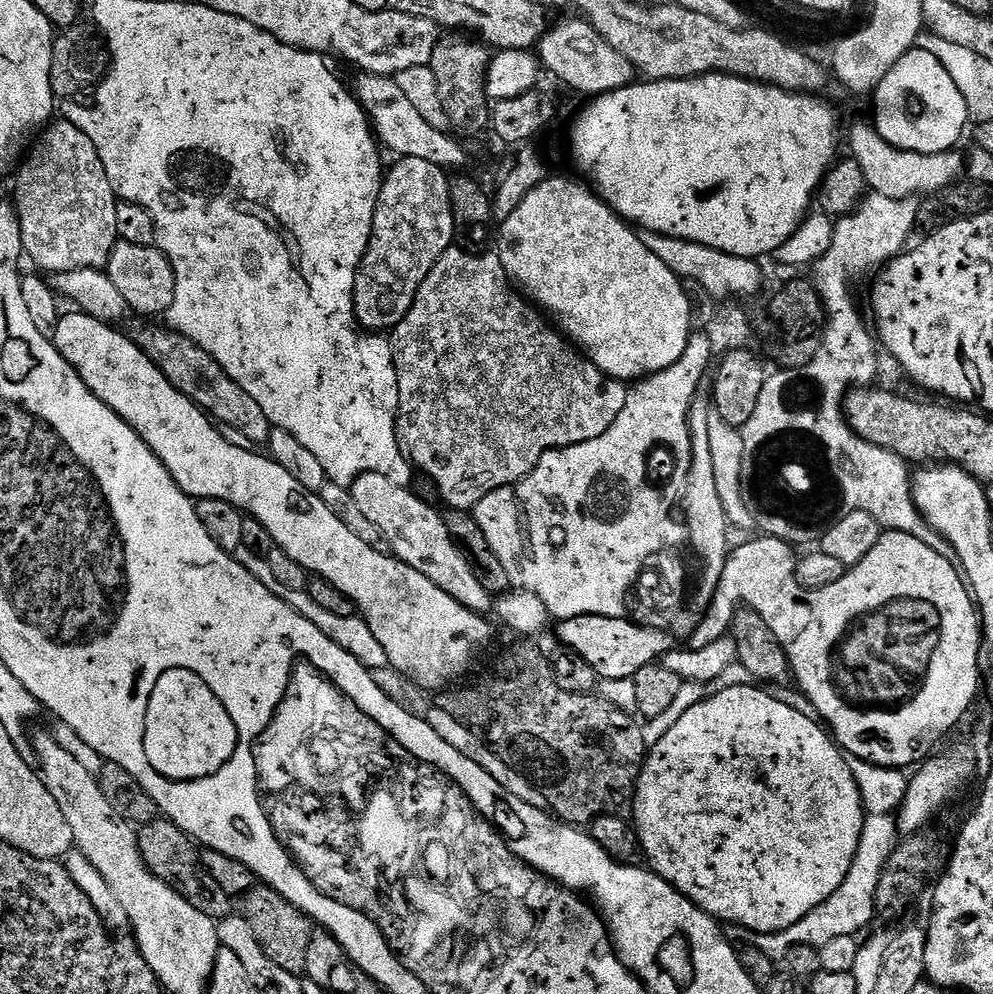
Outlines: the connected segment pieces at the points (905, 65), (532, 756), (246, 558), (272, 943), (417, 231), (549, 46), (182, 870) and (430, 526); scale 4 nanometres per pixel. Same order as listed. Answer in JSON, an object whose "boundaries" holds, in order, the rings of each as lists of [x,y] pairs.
{"boundaries":[[[[914,47],[893,66],[882,78],[874,91],[876,98],[876,120],[874,127],[890,146],[921,152],[938,154],[950,152],[964,136],[964,127],[970,124],[966,110],[966,98],[954,86],[954,78],[926,50]]],[[[520,642],[517,648],[512,648],[509,652],[504,652],[496,660],[496,665],[489,670],[485,676],[480,676],[473,682],[469,688],[456,688],[445,691],[441,700],[438,700],[439,707],[448,711],[454,719],[467,726],[470,731],[476,732],[477,735],[485,741],[489,748],[492,748],[494,754],[506,765],[520,772],[535,786],[542,795],[545,796],[548,808],[554,813],[557,820],[571,824],[573,826],[588,826],[593,820],[597,820],[600,816],[623,816],[625,818],[632,815],[632,802],[636,795],[636,781],[640,776],[640,769],[644,766],[646,759],[646,745],[644,742],[644,729],[638,723],[635,715],[627,716],[622,709],[616,704],[611,704],[608,700],[599,700],[599,695],[589,694],[570,694],[566,690],[562,690],[562,686],[558,686],[558,682],[554,682],[554,674],[552,673],[552,665],[549,657],[544,656],[538,649],[532,645],[532,642]]],[[[241,547],[234,555],[239,564],[246,566],[246,570],[250,570],[250,574],[254,574],[254,578],[258,578],[258,582],[262,582],[262,586],[266,586],[266,590],[270,590],[278,599],[286,602],[286,606],[290,606],[298,614],[302,614],[302,618],[306,618],[306,622],[314,622],[314,626],[318,626],[318,630],[322,630],[322,634],[326,634],[326,638],[338,642],[338,646],[342,646],[342,650],[354,654],[354,658],[358,658],[358,662],[362,662],[362,666],[366,666],[370,670],[389,667],[386,650],[382,650],[382,645],[379,644],[378,638],[374,638],[374,633],[370,630],[370,626],[363,616],[357,614],[350,618],[342,618],[342,614],[330,614],[330,610],[318,606],[318,602],[314,602],[314,598],[310,598],[308,591],[303,590],[300,592],[282,586],[282,583],[278,582],[274,578],[274,574],[271,573],[271,568],[265,557]]],[[[267,886],[251,888],[239,901],[238,908],[250,930],[254,930],[254,938],[258,938],[266,958],[270,958],[274,966],[282,966],[282,970],[303,977],[306,973],[306,946],[310,942],[313,921],[289,900],[282,898],[282,894]]],[[[401,156],[383,177],[379,198],[376,200],[371,238],[364,255],[365,266],[357,273],[355,286],[355,314],[357,325],[365,331],[388,332],[404,320],[413,305],[422,282],[429,276],[438,258],[455,241],[453,212],[450,206],[448,181],[445,169],[425,159]]],[[[575,19],[565,24],[553,23],[540,37],[538,59],[543,71],[547,75],[549,72],[557,76],[566,87],[588,96],[584,98],[595,98],[603,96],[605,92],[627,88],[637,79],[636,67],[622,54],[618,54],[618,50],[614,50],[614,46],[610,46],[610,42],[606,42],[606,38],[602,38],[602,34],[598,34],[598,30],[594,30],[587,20]]],[[[163,818],[154,819],[139,829],[138,839],[145,866],[158,879],[166,882],[174,891],[182,893],[195,908],[202,910],[207,916],[223,918],[233,915],[233,897],[228,896],[226,890],[221,890],[214,878],[210,878],[192,837],[186,835],[178,826],[174,826],[174,822]]],[[[362,474],[350,485],[350,489],[359,509],[389,540],[391,555],[418,570],[418,574],[426,574],[434,586],[446,590],[450,598],[472,612],[484,614],[487,613],[487,608],[489,611],[493,607],[493,599],[481,582],[478,582],[468,557],[451,538],[440,512],[436,513],[426,501],[419,500],[412,490],[394,486],[394,482],[390,482],[390,478],[382,478],[382,474]]]]}

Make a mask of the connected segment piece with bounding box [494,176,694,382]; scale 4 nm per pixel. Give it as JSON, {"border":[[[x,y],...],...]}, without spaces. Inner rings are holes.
{"border":[[[556,176],[553,180],[551,180],[551,178],[545,178],[526,194],[522,202],[519,202],[518,208],[514,210],[514,214],[511,214],[510,218],[505,220],[504,224],[499,225],[498,231],[500,231],[500,237],[497,238],[494,248],[500,257],[502,266],[506,270],[508,279],[512,281],[513,285],[515,285],[533,305],[543,309],[558,325],[559,331],[563,333],[584,356],[595,363],[605,375],[612,376],[618,381],[636,382],[643,377],[653,376],[656,372],[661,372],[670,366],[674,366],[674,362],[678,362],[678,358],[682,358],[682,354],[688,345],[688,338],[694,331],[694,305],[688,301],[687,295],[684,293],[681,284],[682,280],[675,276],[669,266],[666,266],[665,262],[662,262],[653,251],[648,250],[646,246],[642,244],[639,231],[637,231],[633,225],[629,224],[627,220],[621,218],[617,212],[613,212],[611,206],[605,204],[595,191],[589,190],[589,192],[587,192],[586,189],[579,188],[574,181],[567,180],[564,176]]]}

